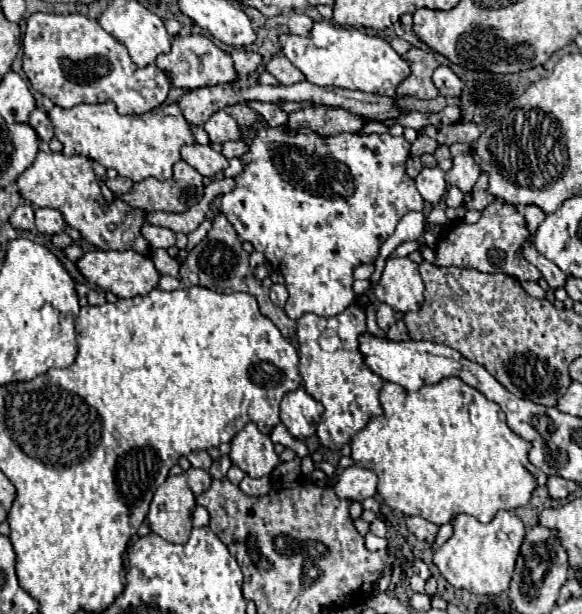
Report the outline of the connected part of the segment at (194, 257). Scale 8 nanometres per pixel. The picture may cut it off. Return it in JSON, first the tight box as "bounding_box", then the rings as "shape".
{"bounding_box":[180,213,296,337],"shape":[[[218,213],[212,221],[212,229],[208,231],[208,235],[182,261],[180,279],[186,287],[200,285],[200,287],[206,287],[206,289],[212,289],[212,291],[218,291],[218,293],[244,291],[244,293],[254,295],[258,299],[262,315],[266,315],[284,337],[292,337],[296,332],[296,321],[290,319],[284,309],[272,305],[272,301],[268,297],[268,289],[262,287],[262,283],[254,277],[254,273],[248,265],[248,259],[250,259],[250,255],[242,249],[242,241],[236,237],[236,229],[232,229],[232,223],[222,213]]]}

